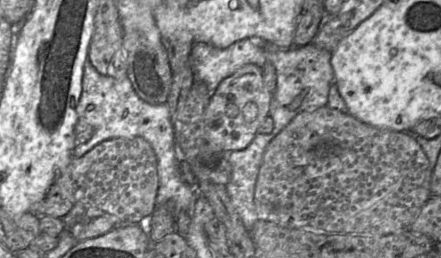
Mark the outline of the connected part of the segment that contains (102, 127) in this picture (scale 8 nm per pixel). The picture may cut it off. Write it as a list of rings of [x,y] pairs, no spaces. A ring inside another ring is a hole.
[[[87,60],[84,66],[82,92],[76,106],[76,113],[78,120],[83,120],[89,123],[93,127],[94,132],[87,142],[78,145],[73,149],[72,158],[83,156],[94,146],[107,139],[141,137],[150,144],[157,161],[158,190],[155,199],[156,206],[170,204],[173,213],[175,214],[175,220],[178,212],[188,213],[189,217],[191,217],[192,205],[199,192],[197,190],[195,177],[189,170],[188,164],[186,163],[178,144],[175,143],[174,129],[170,118],[169,107],[166,103],[151,105],[144,102],[136,95],[128,78],[116,79],[102,75]]]

